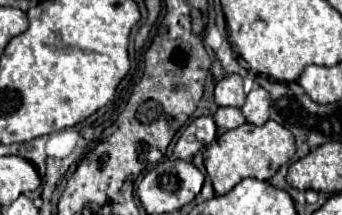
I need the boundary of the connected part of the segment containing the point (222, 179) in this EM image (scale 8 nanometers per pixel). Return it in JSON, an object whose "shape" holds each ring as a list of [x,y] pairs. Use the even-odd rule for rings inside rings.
{"shape":[[[267,121],[263,127],[245,123],[237,129],[225,131],[203,151],[205,169],[207,169],[207,175],[211,177],[215,195],[229,193],[239,181],[247,177],[253,177],[259,181],[271,179],[281,165],[291,161],[293,155],[295,155],[293,135],[275,121]]]}

